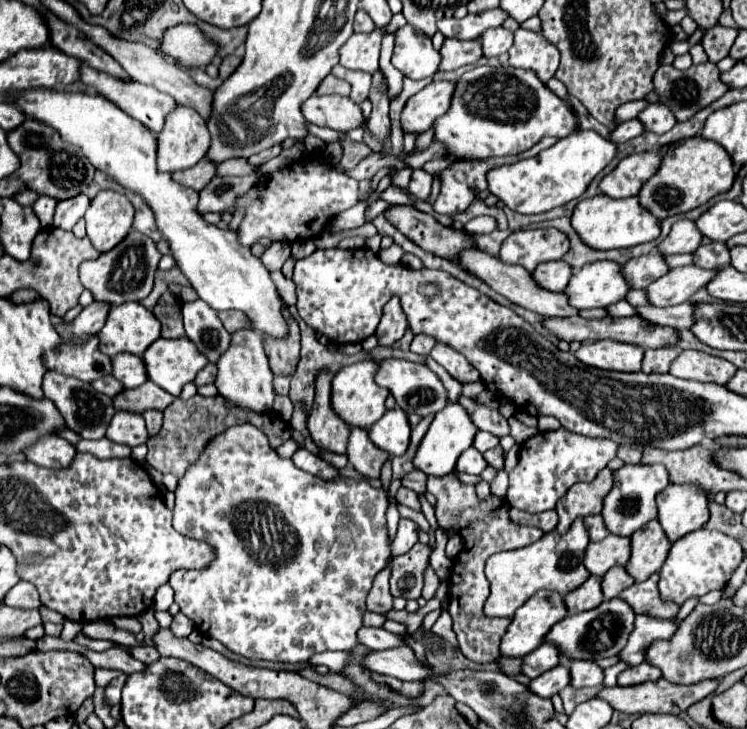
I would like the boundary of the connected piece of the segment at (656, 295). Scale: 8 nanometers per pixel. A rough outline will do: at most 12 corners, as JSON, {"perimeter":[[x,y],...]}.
{"perimeter":[[670,269],[646,287],[654,307],[686,303],[716,271]]}

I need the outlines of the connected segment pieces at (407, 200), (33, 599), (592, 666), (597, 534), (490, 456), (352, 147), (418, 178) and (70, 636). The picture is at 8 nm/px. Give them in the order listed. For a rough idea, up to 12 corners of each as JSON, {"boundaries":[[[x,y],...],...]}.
{"boundaries":[[[388,187],[382,199],[390,205],[414,205],[414,199],[402,189]],[[28,581],[16,583],[4,597],[14,609],[40,609],[36,587]],[[572,661],[572,687],[596,687],[602,669],[594,661]],[[602,515],[586,517],[590,541],[602,541],[608,535]],[[502,447],[484,453],[484,459],[494,469],[504,467]],[[350,139],[342,143],[340,165],[354,169],[362,157],[372,153],[364,143]],[[414,169],[410,193],[426,199],[432,187],[432,175]],[[66,620],[60,637],[72,641],[82,631],[82,623]]]}

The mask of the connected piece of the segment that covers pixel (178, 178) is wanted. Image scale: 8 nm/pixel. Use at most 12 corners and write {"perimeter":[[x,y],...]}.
{"perimeter":[[204,159],[172,173],[172,179],[200,193],[216,175],[216,163]]}

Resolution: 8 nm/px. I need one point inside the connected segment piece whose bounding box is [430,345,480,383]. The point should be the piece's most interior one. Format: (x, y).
(452, 361)

